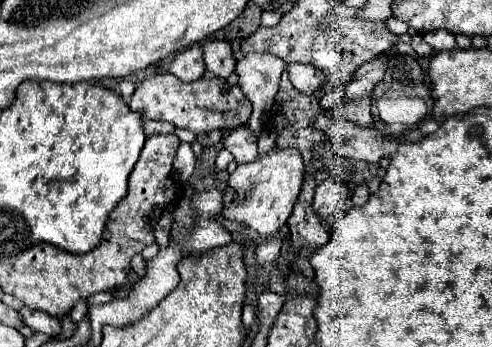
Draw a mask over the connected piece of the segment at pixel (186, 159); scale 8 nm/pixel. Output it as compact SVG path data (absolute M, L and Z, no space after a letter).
M182 142L178 148L178 154L174 158L174 176L178 176L180 182L186 182L190 178L190 174L194 172L194 164L196 164L196 156L194 156L190 144Z

